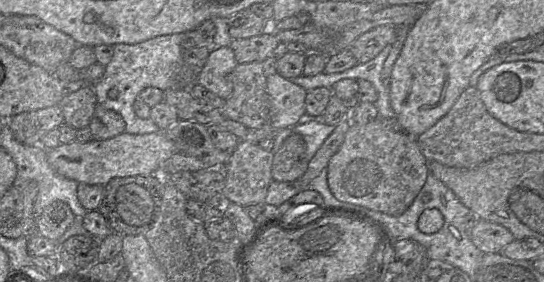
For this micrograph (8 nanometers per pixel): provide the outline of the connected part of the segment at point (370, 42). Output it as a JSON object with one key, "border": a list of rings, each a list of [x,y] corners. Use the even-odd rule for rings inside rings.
{"border":[[[378,26],[360,35],[350,46],[358,64],[374,59],[387,45],[398,38],[398,29],[393,26]]]}

